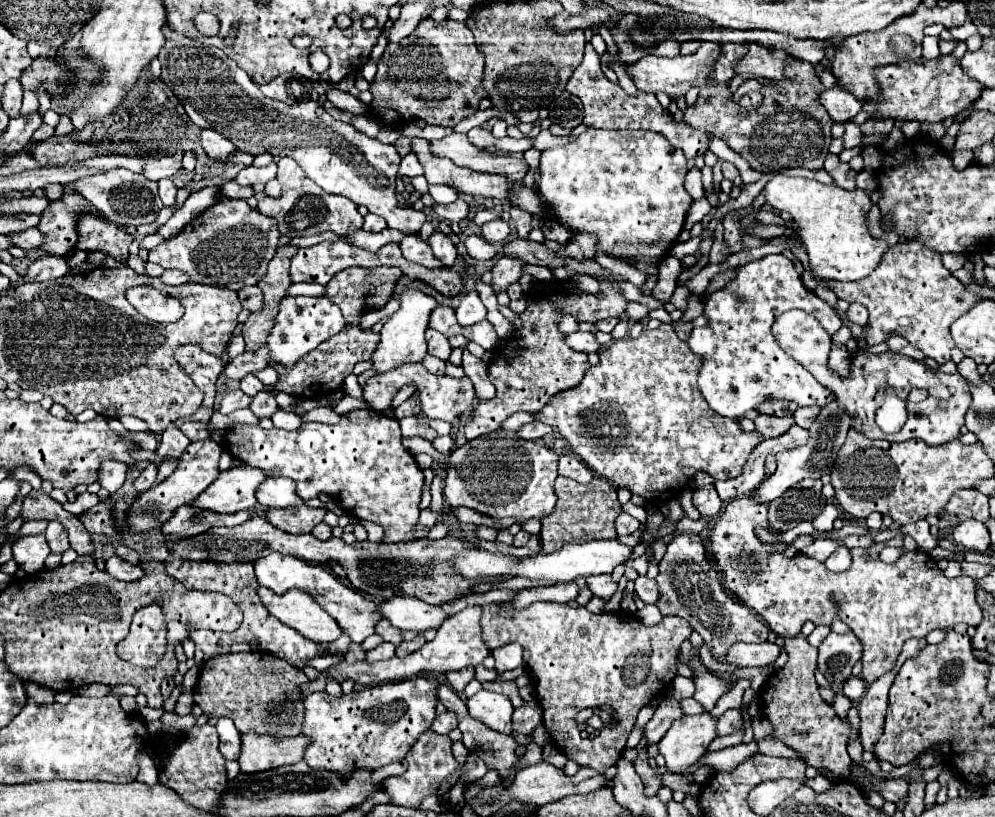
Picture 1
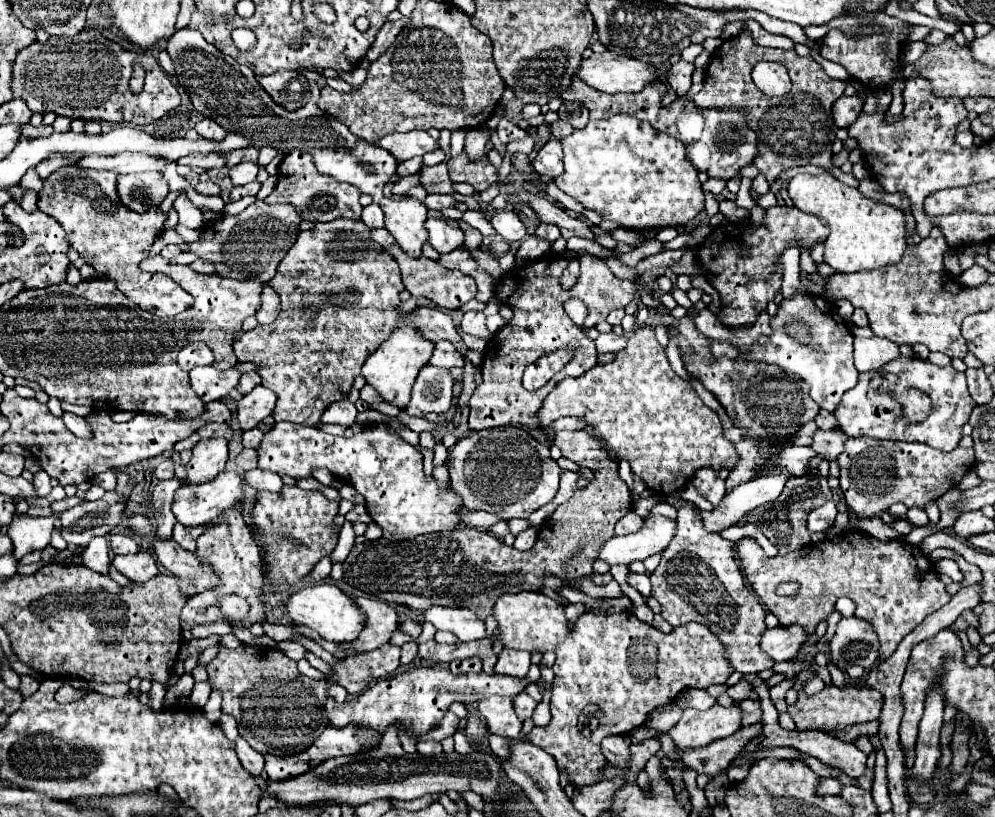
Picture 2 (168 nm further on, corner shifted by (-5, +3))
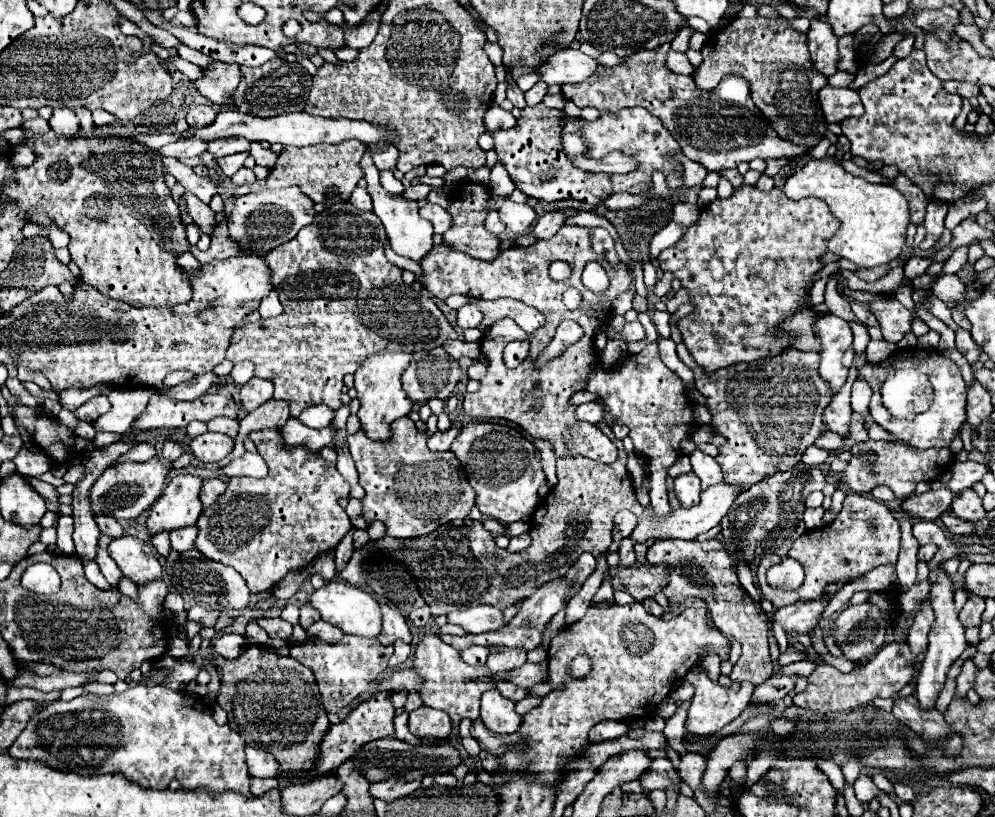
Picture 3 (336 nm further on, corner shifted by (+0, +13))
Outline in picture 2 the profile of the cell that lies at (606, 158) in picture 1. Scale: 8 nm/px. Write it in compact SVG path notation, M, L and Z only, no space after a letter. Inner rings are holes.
M615 114L607 120L589 120L585 128L573 130L569 136L561 138L561 146L565 152L565 172L555 178L559 190L575 198L585 210L593 210L595 214L603 216L603 220L617 222L625 230L643 232L647 228L665 228L673 224L683 226L705 206L697 170L687 160L683 142L655 130L649 122L631 118L627 114Z

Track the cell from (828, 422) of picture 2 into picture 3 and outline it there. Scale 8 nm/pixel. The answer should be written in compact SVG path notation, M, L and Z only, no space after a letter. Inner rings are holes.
M846 380L842 390L832 398L832 402L826 408L824 420L828 424L828 430L840 434L842 438L848 436L850 432L850 418L852 418L852 408L850 408L850 388L854 384L852 380Z

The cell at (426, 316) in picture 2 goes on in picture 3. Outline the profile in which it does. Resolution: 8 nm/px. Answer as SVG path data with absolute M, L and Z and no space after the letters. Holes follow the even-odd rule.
M340 202L316 214L314 222L302 228L296 238L266 254L272 282L282 300L284 314L236 328L234 338L226 350L226 358L230 362L254 362L254 376L274 384L274 398L290 402L290 414L294 418L300 416L304 408L316 404L326 404L328 408L338 410L342 406L342 378L346 374L354 374L370 354L382 350L430 350L442 346L446 340L458 338L456 330L448 324L432 298L424 294L418 296L402 281L402 269L388 262L384 256L386 238L388 236L384 226L374 212L364 212L348 202Z

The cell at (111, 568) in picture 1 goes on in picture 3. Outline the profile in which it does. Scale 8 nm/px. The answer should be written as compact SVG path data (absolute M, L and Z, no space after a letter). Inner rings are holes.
M134 536L114 538L108 546L108 552L116 560L122 574L138 586L144 586L162 574L162 566L152 548Z

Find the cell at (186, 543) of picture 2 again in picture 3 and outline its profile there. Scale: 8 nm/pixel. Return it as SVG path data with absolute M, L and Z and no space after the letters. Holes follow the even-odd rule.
M190 526L190 528L180 528L180 530L174 530L170 532L170 540L172 540L172 548L178 550L178 552L186 552L190 548L194 548L194 536L198 534L196 526Z

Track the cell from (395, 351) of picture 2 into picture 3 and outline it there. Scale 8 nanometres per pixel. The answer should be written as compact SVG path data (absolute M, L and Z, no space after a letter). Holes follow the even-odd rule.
M388 350L378 352L378 354L368 356L368 360L364 360L364 364L354 374L356 378L354 388L360 400L358 418L360 418L364 434L370 440L388 442L392 436L392 422L412 412L412 402L408 394L402 390L402 382L400 382L406 364L410 364L410 356L412 354L406 354L406 352L388 352Z

